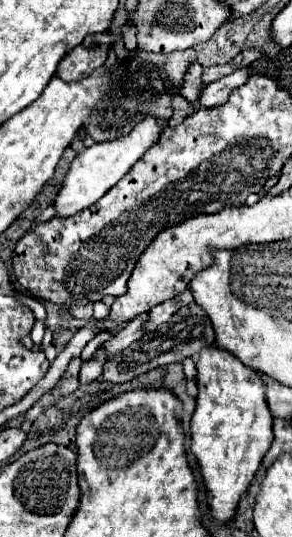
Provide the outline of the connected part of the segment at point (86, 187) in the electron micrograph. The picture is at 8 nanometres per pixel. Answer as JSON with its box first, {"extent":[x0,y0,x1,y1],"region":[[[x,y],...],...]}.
{"extent":[55,117,161,219],"region":[[[145,117],[129,135],[113,141],[105,141],[105,143],[95,143],[91,147],[85,147],[81,153],[77,153],[55,197],[55,217],[59,219],[73,217],[79,211],[95,205],[113,185],[121,181],[125,173],[129,173],[129,169],[143,157],[143,153],[153,143],[157,143],[159,133],[161,133],[159,121],[155,117]]]}

